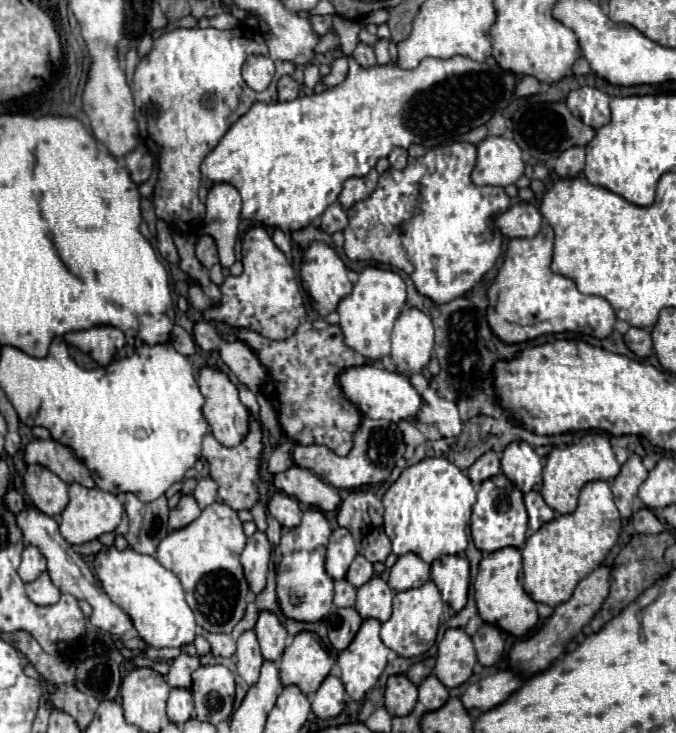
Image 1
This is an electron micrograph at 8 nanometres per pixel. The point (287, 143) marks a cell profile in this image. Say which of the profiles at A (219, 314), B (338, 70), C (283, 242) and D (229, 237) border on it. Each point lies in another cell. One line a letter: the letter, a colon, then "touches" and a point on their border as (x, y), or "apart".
A: touches (262, 225)
B: touches (343, 79)
C: touches (281, 229)
D: touches (237, 190)

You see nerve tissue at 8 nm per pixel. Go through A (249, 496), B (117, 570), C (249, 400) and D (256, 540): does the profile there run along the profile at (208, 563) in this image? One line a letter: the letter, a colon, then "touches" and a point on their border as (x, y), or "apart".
A: touches (227, 505)
B: touches (182, 589)
C: apart
D: touches (242, 567)

